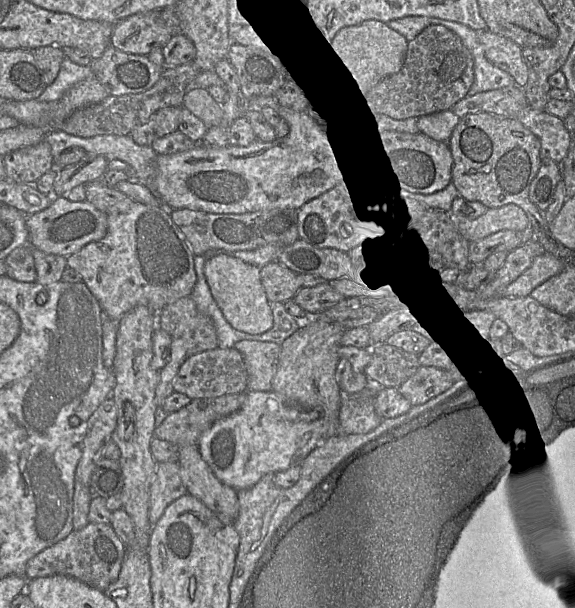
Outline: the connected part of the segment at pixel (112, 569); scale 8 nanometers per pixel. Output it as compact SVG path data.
M89 522L84 528L73 530L66 538L31 558L26 565L25 577L66 575L105 592L117 580L124 555L125 545L110 524Z

